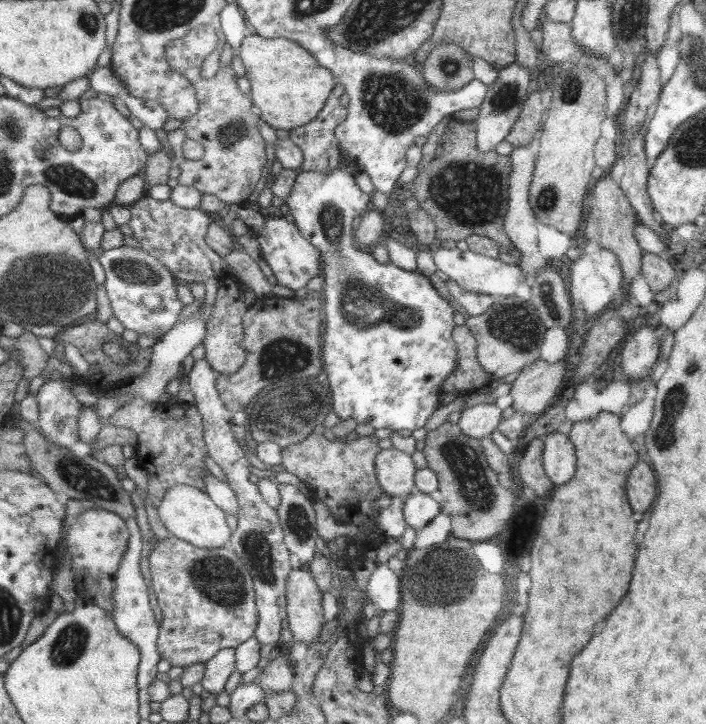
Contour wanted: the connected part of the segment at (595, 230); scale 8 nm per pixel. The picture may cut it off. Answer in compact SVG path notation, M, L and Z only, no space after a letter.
M608 172L594 181L592 187L594 199L591 205L586 206L586 214L581 227L581 229L586 230L584 232L586 238L580 240L581 245L587 242L597 243L597 246L611 250L620 261L623 272L623 286L630 286L634 276L641 273L641 258L644 252L633 233L634 227L638 224L637 216L619 183L612 179Z

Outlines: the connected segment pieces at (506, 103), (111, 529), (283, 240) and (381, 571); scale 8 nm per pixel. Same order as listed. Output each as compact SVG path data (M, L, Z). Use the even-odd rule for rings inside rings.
M516 62L498 70L498 80L487 87L485 100L480 107L480 115L475 121L476 133L474 136L476 136L480 152L495 150L498 144L506 139L518 115L520 115L524 100L526 100L531 90L534 89L535 75L536 71L524 69L522 65L518 65Z
M92 507L82 514L75 515L70 520L65 543L72 557L70 568L76 580L76 590L84 598L84 602L104 609L112 616L114 577L120 567L120 562L126 553L129 530L125 520L115 512Z
M266 217L263 227L254 232L260 244L261 258L266 260L272 269L277 284L296 291L304 288L311 278L322 274L320 251L302 236L298 227L289 217Z
M387 564L376 565L367 585L370 602L380 611L398 611L400 607L400 578Z

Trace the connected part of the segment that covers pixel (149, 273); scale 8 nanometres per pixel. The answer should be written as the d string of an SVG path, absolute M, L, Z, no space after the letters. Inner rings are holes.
M122 245L103 251L99 261L105 270L104 285L113 315L125 329L134 330L138 336L161 335L178 322L178 315L185 307L177 293L178 281L154 256L141 248Z

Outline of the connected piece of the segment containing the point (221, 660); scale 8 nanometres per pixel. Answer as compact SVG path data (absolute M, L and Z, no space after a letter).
M223 648L216 652L210 660L203 663L205 669L200 684L204 687L206 695L211 693L219 694L225 691L230 674L237 670L234 649Z

